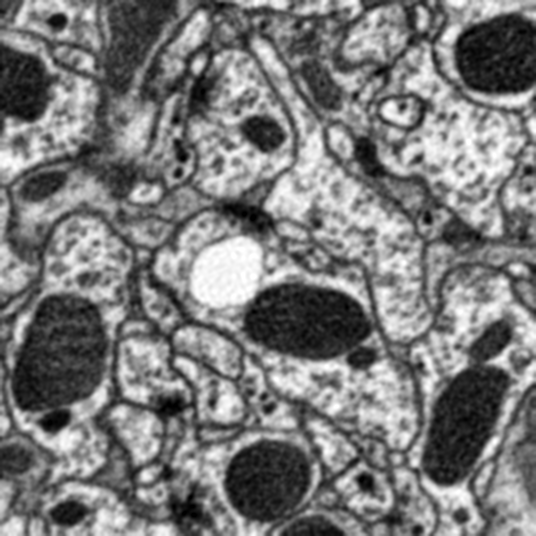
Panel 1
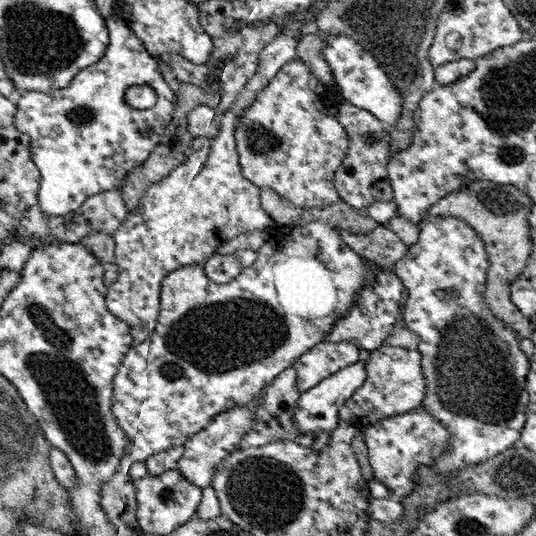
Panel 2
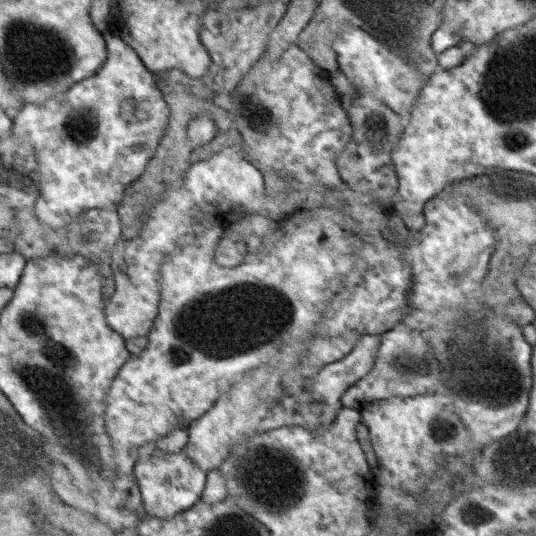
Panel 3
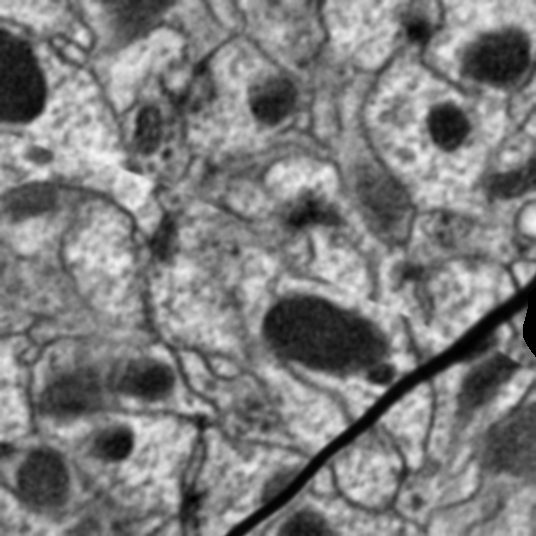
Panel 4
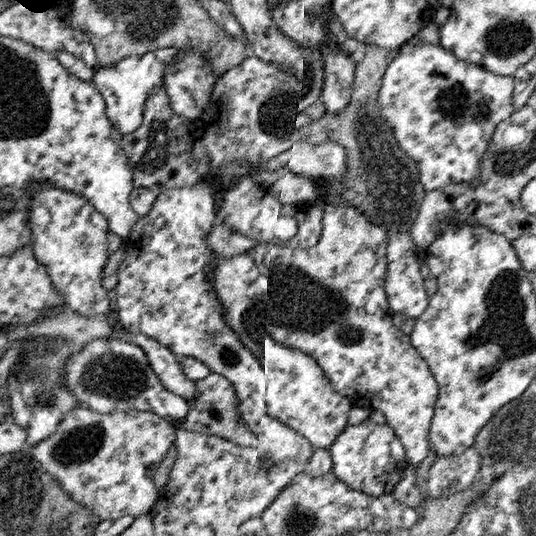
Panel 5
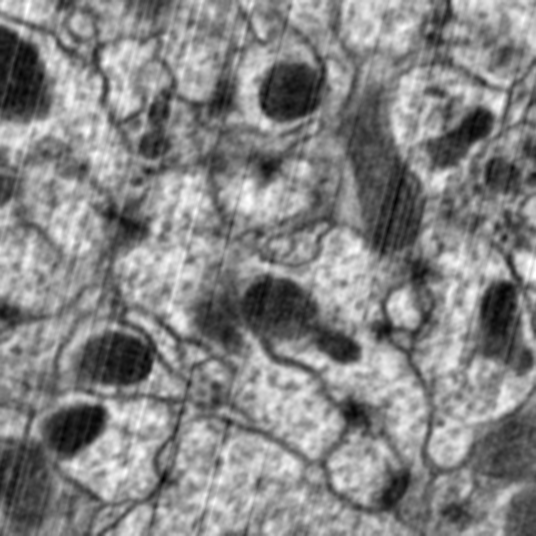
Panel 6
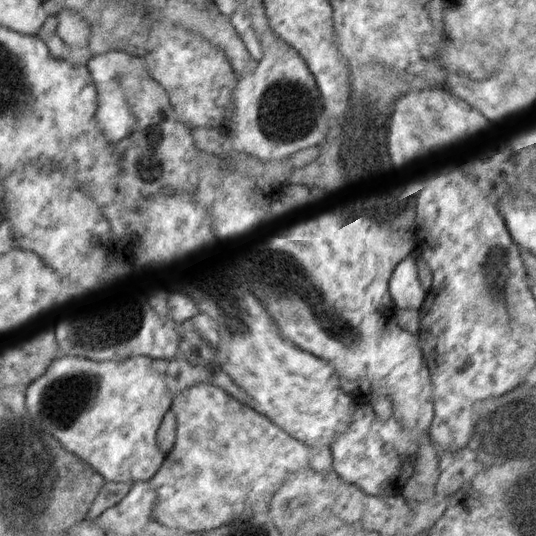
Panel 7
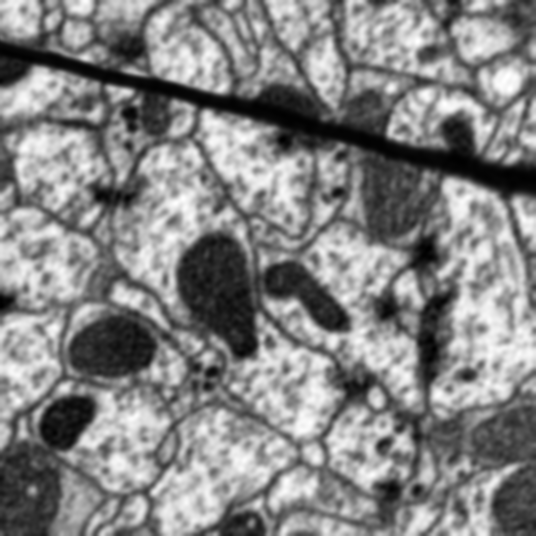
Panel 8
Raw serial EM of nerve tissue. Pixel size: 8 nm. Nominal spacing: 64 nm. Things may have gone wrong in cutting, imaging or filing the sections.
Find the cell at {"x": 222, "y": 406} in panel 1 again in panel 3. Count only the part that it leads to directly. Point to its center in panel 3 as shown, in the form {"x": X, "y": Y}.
{"x": 332, "y": 381}

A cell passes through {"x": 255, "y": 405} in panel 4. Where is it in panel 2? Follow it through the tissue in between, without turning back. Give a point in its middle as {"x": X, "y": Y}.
{"x": 273, "y": 419}

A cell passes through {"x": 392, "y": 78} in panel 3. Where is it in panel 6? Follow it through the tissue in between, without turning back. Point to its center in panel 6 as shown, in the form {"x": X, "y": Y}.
{"x": 121, "y": 63}

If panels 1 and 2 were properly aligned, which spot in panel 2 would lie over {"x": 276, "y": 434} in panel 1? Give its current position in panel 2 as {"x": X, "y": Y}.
{"x": 255, "y": 448}

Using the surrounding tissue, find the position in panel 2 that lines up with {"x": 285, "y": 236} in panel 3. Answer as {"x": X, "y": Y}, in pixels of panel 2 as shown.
{"x": 281, "y": 250}

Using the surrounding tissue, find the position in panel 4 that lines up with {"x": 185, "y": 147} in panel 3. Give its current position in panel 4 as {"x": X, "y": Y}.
{"x": 342, "y": 147}

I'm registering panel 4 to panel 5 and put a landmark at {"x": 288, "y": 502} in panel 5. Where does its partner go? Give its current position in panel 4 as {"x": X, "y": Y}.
{"x": 289, "y": 515}

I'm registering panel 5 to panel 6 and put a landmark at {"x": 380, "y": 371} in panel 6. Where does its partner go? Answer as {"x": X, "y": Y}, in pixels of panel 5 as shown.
{"x": 383, "y": 354}

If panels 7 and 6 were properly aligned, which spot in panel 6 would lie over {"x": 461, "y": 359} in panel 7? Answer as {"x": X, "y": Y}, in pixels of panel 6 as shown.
{"x": 459, "y": 384}

